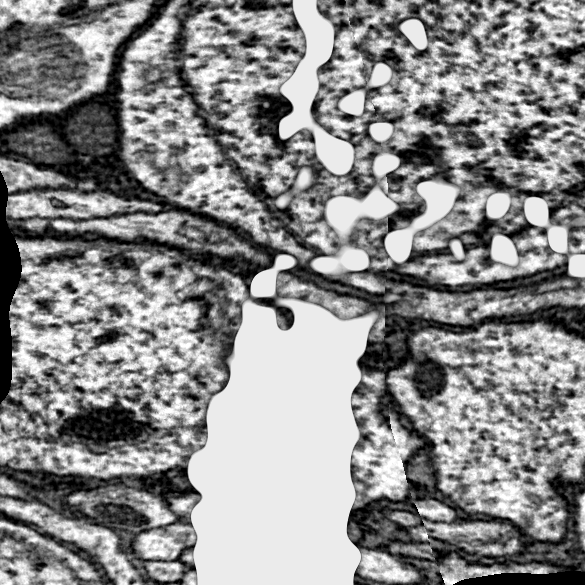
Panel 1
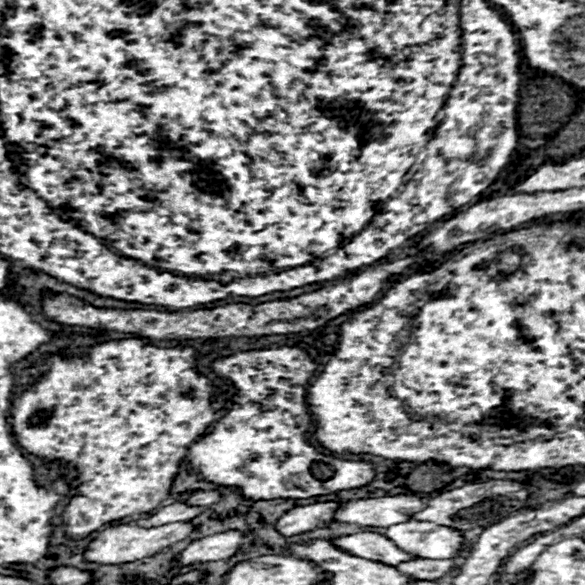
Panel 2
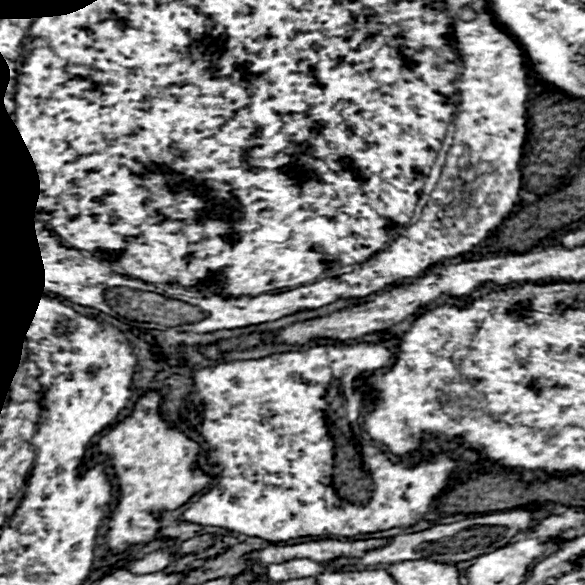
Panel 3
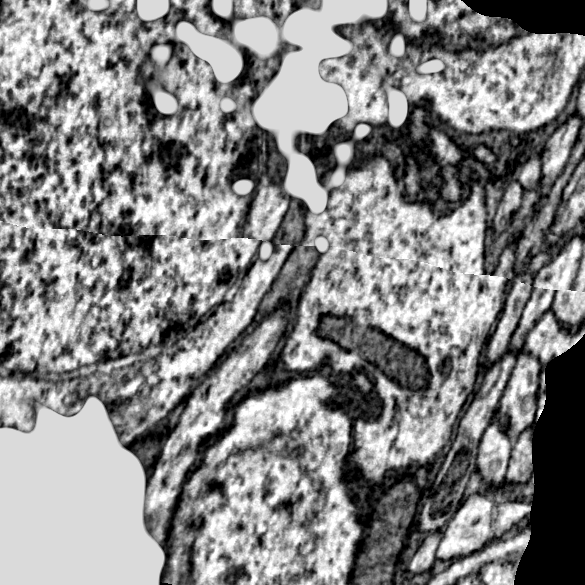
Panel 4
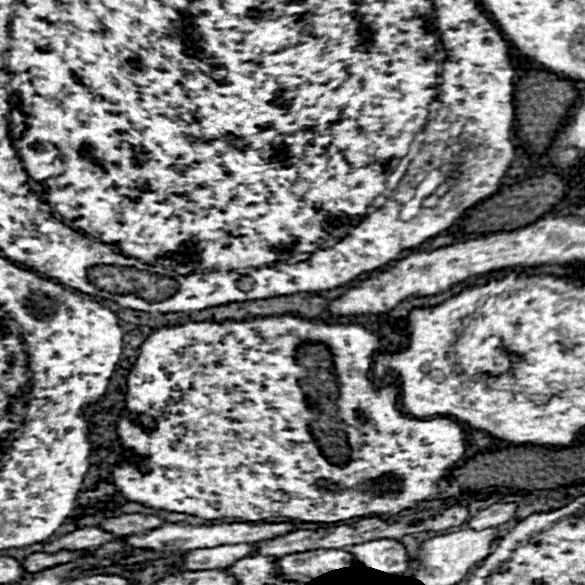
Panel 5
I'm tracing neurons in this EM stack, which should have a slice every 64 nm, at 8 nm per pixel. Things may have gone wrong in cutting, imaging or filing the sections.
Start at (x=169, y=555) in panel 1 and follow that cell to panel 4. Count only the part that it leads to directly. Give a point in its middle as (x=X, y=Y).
(x=493, y=458)

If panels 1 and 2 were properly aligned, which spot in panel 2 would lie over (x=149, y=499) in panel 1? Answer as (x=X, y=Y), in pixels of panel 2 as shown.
(x=462, y=495)

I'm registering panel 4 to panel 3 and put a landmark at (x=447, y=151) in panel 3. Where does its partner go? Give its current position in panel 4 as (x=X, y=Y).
(x=78, y=378)

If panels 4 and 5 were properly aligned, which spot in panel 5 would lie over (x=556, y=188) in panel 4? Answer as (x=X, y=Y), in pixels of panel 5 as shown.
(x=113, y=562)

